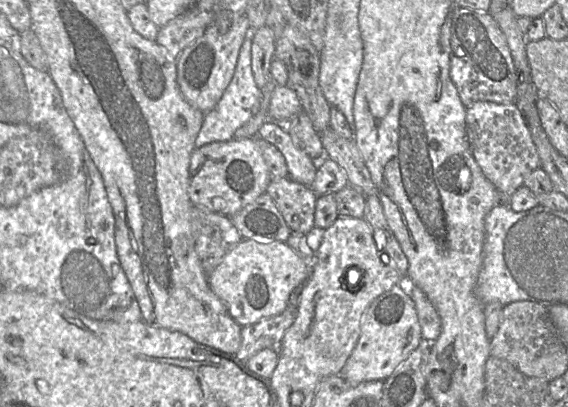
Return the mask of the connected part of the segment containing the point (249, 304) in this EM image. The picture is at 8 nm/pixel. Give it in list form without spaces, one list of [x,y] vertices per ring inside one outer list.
[[[242,239],[223,258],[208,280],[230,316],[244,327],[281,313],[290,294],[302,287],[310,270],[311,264],[307,264],[285,242]]]

